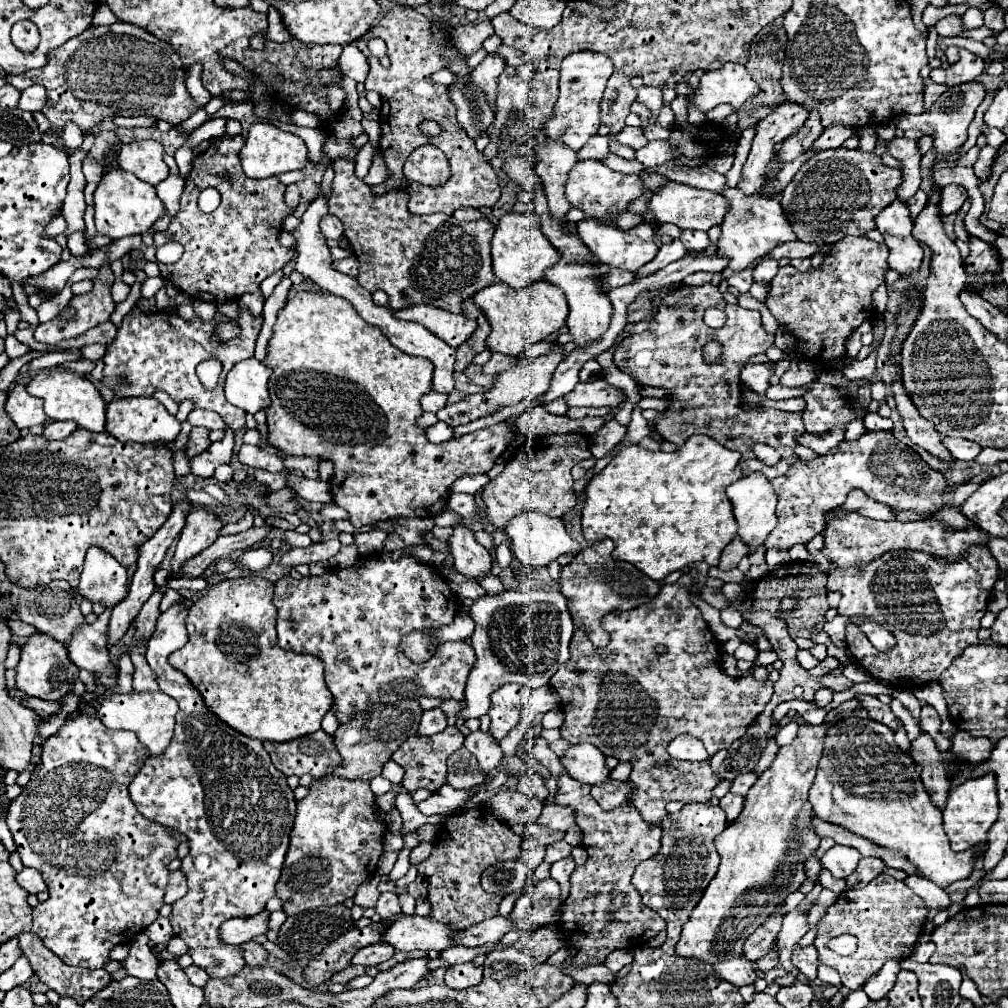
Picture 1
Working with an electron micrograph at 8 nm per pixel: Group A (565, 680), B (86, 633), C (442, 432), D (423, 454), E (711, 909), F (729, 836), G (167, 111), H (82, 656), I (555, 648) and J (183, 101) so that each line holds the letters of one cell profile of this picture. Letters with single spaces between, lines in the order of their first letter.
A
B H
C
D
E F
G J
I

